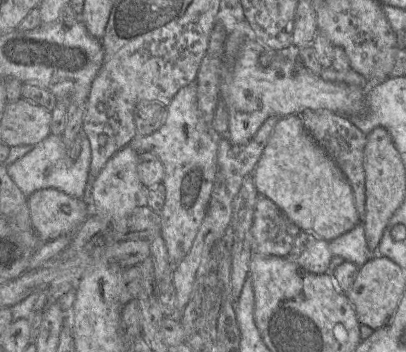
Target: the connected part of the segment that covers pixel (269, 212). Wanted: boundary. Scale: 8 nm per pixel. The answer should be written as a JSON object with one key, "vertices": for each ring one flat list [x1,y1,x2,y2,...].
{"vertices":[[258,196,251,225,254,254,288,257,301,231,275,203]]}

